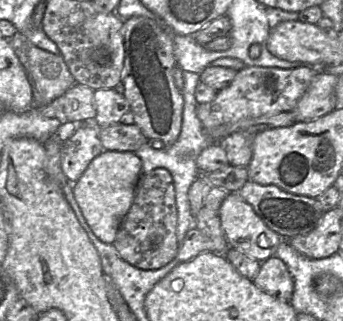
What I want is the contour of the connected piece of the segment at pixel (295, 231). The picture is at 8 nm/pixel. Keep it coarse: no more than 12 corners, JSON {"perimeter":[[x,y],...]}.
{"perimeter":[[248,180],[237,193],[285,241],[324,213],[315,198]]}

